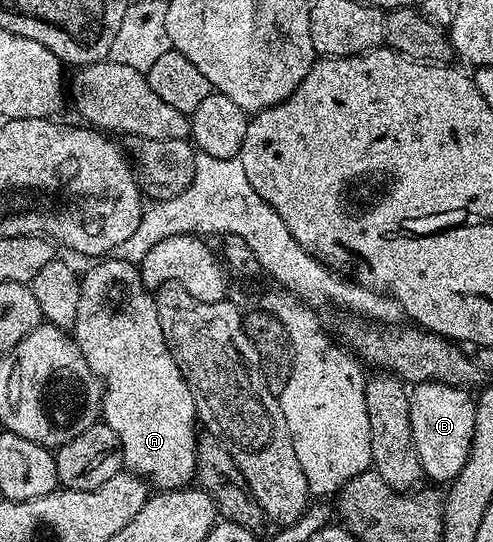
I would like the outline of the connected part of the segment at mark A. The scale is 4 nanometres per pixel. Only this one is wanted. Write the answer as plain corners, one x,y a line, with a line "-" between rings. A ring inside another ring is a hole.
108,256
97,266
92,266
88,271
83,271
80,280
80,295
78,296
78,320
74,327
74,337
82,356
86,356
86,364
95,372
102,387
102,420
114,432
118,432
118,440
122,444
124,453
124,466
131,473
143,478
145,482
151,484
157,491
162,490
182,490
185,489
196,477
196,435
198,433
198,419
196,417
196,405
194,396
166,344
166,336
162,336
162,324
158,320
158,308
155,297
150,293
149,287
145,286
140,278
140,271
135,265
119,256

